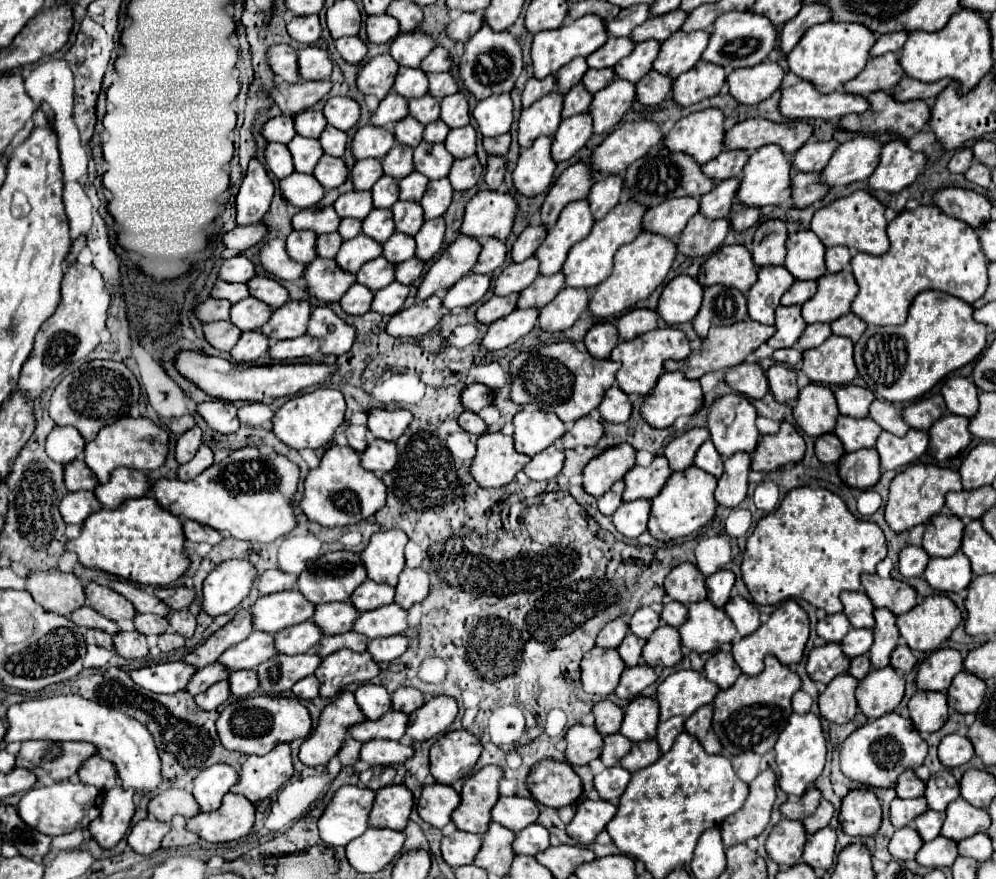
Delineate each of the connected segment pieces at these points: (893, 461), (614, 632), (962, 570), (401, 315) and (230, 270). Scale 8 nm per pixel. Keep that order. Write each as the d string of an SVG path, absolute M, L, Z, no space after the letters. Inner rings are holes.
M910 430L900 438L890 432L882 432L876 450L884 470L898 470L902 466L914 464L928 450L928 434L922 430Z
M622 618L618 620L612 620L610 624L606 624L598 638L596 638L596 646L600 648L618 648L622 644L622 640L626 638L628 634L628 622L624 622Z
M962 552L950 558L932 558L924 572L924 578L934 590L940 592L960 592L972 582L970 560Z
M430 296L424 302L416 302L412 308L394 314L386 324L386 332L394 338L420 338L440 322L440 308L442 300L438 296Z
M234 256L230 260L224 260L218 272L218 278L224 282L248 282L252 276L256 276L254 264L244 256Z

